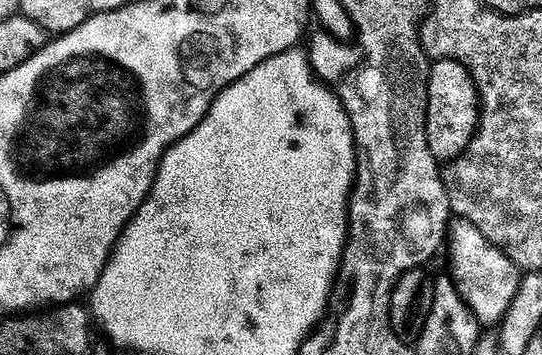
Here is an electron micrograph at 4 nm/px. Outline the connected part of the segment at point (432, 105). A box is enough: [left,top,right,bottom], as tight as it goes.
[427,60,479,161]

